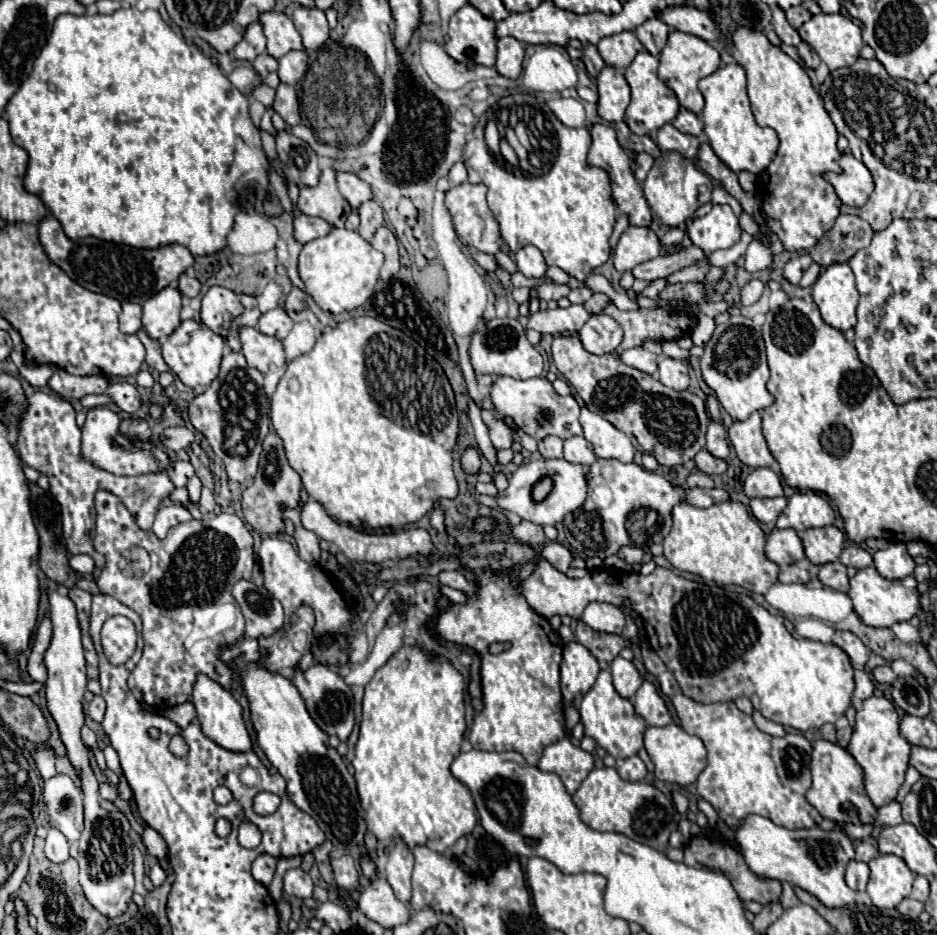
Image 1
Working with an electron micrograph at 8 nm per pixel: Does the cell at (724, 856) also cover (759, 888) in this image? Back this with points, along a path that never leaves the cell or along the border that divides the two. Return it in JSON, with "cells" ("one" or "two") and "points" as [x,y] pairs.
{"cells":"one","points":[[736,870]]}

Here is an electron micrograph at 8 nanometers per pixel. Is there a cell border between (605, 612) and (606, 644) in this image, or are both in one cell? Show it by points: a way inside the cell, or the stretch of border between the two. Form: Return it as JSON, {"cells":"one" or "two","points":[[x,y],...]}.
{"cells":"two","points":[[579,619],[580,621],[583,621],[586,625],[588,625],[588,627],[591,627],[596,631],[609,633],[612,635],[621,635]]}

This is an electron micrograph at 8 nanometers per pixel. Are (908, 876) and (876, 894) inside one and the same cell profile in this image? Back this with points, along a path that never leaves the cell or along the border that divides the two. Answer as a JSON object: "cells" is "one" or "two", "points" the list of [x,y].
{"cells":"one","points":[[892,883]]}

